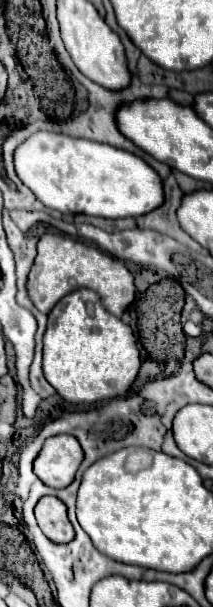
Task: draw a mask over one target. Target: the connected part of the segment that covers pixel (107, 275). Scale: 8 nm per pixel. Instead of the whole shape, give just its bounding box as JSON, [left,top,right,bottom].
[27,232,135,318]

